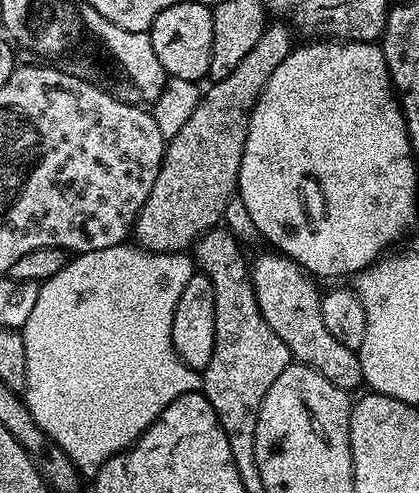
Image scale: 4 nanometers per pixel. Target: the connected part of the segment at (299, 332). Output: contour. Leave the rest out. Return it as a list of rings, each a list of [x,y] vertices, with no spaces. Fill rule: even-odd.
[[[280,253],[269,254],[273,255],[265,255],[251,263],[253,293],[267,325],[271,325],[275,337],[279,337],[283,345],[287,345],[290,356],[296,362],[315,369],[320,375],[327,377],[331,385],[352,392],[353,386],[362,382],[361,361],[354,348],[343,345],[334,337],[331,329],[323,325],[322,292],[317,291],[313,284],[316,283],[314,276]]]

